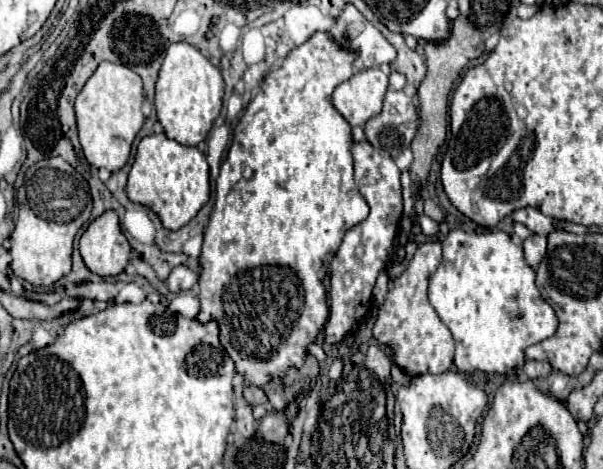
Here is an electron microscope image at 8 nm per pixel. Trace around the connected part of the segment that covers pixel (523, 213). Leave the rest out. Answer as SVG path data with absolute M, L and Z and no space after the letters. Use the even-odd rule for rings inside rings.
M523 207L523 209L513 211L513 221L523 223L527 229L531 229L533 233L541 233L541 235L549 235L551 231L557 231L555 219L543 215L535 207Z

